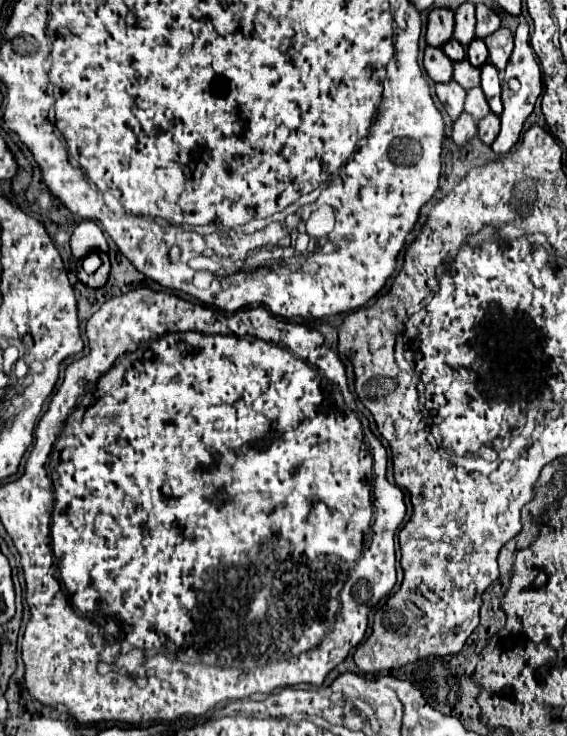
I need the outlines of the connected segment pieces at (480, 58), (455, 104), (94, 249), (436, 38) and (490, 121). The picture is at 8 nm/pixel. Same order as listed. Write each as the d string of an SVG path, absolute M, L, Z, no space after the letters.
M474 39L470 45L468 45L468 51L466 51L466 57L472 59L472 63L476 63L476 67L482 67L488 59L488 51L486 51L486 45L482 39Z
M450 79L448 83L436 83L436 95L442 101L444 109L448 111L448 115L452 117L452 121L456 121L458 115L464 111L464 97L466 97L464 87L460 87L454 79Z
M82 221L76 225L72 237L70 237L70 247L72 247L72 255L76 259L82 259L90 253L100 253L100 251L108 251L108 243L106 237L102 233L102 229L94 223L94 221Z
M436 7L428 13L428 31L426 43L434 47L442 47L454 31L454 11L446 7Z
M488 113L484 119L478 121L478 135L486 145L490 145L496 139L498 131L500 131L500 117L498 115Z

